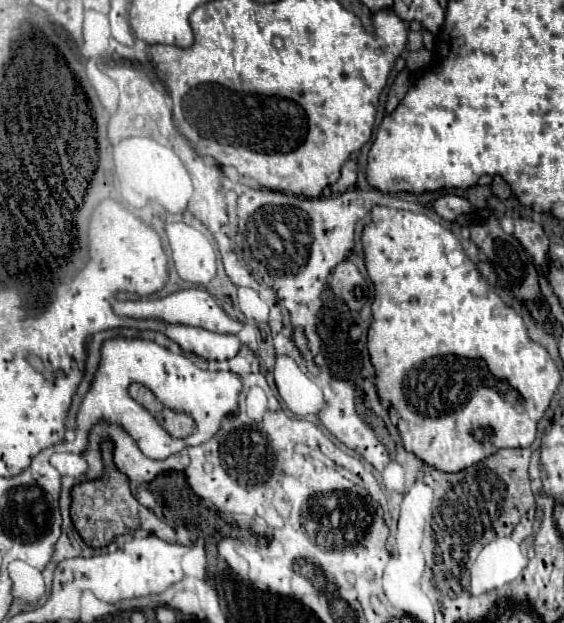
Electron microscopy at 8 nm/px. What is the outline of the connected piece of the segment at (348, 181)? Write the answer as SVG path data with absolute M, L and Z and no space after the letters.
M349 160L349 162L345 162L345 166L341 170L341 178L331 186L331 190L345 192L355 184L355 180L357 180L357 164L353 160Z

